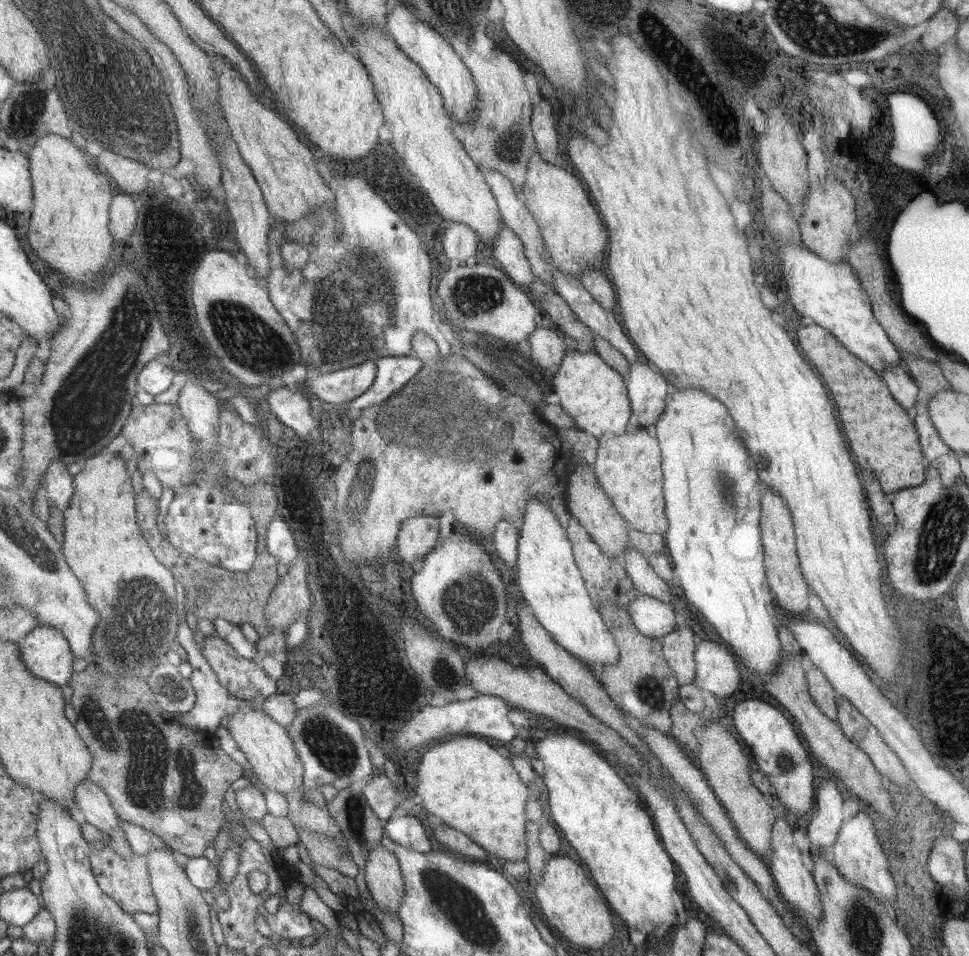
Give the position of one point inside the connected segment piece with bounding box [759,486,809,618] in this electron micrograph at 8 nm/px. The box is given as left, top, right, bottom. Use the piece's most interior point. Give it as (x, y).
(790, 590)

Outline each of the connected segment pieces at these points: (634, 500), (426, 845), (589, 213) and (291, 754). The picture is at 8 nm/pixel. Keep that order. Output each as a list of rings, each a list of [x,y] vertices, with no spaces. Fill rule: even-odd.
[[[633,428],[631,432],[617,436],[605,434],[599,438],[599,460],[595,464],[597,478],[611,496],[617,512],[625,516],[627,524],[643,534],[663,534],[667,536],[667,500],[665,500],[665,470],[663,470],[663,446],[653,430]]]
[[[407,814],[401,818],[391,818],[385,824],[385,830],[393,842],[397,842],[409,850],[417,850],[417,852],[425,852],[425,854],[429,854],[433,850],[429,830],[415,816]]]
[[[537,152],[529,162],[529,174],[521,196],[525,198],[527,208],[541,226],[553,264],[559,266],[563,274],[581,278],[585,288],[593,294],[593,298],[605,310],[615,312],[619,302],[619,296],[613,288],[615,282],[611,282],[609,276],[599,270],[601,258],[607,258],[607,246],[611,246],[611,234],[607,222],[603,220],[601,212],[593,206],[585,186],[581,184],[581,180],[577,180],[575,172],[547,162]]]
[[[245,700],[241,710],[235,714],[235,718],[229,720],[227,732],[233,734],[233,738],[241,746],[241,750],[247,754],[251,768],[255,770],[255,774],[259,778],[259,784],[263,784],[271,792],[279,792],[279,794],[293,794],[303,788],[305,766],[303,766],[303,760],[297,752],[297,746],[295,746],[291,732],[287,728],[279,726],[271,716],[267,716],[259,708],[259,704]]]

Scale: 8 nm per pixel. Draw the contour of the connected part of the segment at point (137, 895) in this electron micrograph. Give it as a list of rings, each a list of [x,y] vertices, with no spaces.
[[[93,844],[93,872],[99,878],[99,884],[103,890],[119,902],[127,912],[145,912],[145,914],[159,914],[159,898],[155,896],[155,886],[151,882],[151,872],[149,872],[149,860],[147,856],[141,856],[135,852],[133,858],[121,858],[109,844],[105,848],[97,848]]]

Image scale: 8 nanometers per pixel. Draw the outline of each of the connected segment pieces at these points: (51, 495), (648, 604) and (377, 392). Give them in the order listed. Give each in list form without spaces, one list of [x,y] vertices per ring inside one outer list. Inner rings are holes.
[[[53,462],[45,474],[45,492],[51,506],[59,508],[61,512],[69,510],[71,500],[75,496],[75,476],[71,476],[67,464]]]
[[[639,594],[629,604],[629,612],[639,632],[653,640],[665,638],[667,634],[677,630],[677,624],[679,624],[673,608],[667,602],[661,602],[659,598],[653,598],[653,596]]]
[[[387,356],[387,358],[377,358],[377,370],[379,376],[375,380],[375,386],[359,396],[355,402],[345,404],[345,408],[357,408],[365,410],[371,406],[381,406],[385,404],[397,390],[401,390],[407,382],[411,382],[425,366],[421,358],[399,358],[399,356]]]

